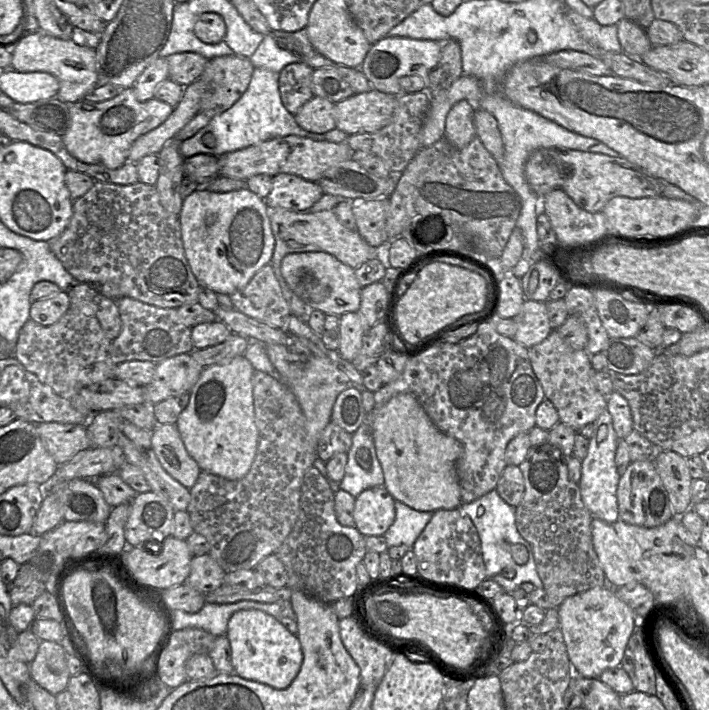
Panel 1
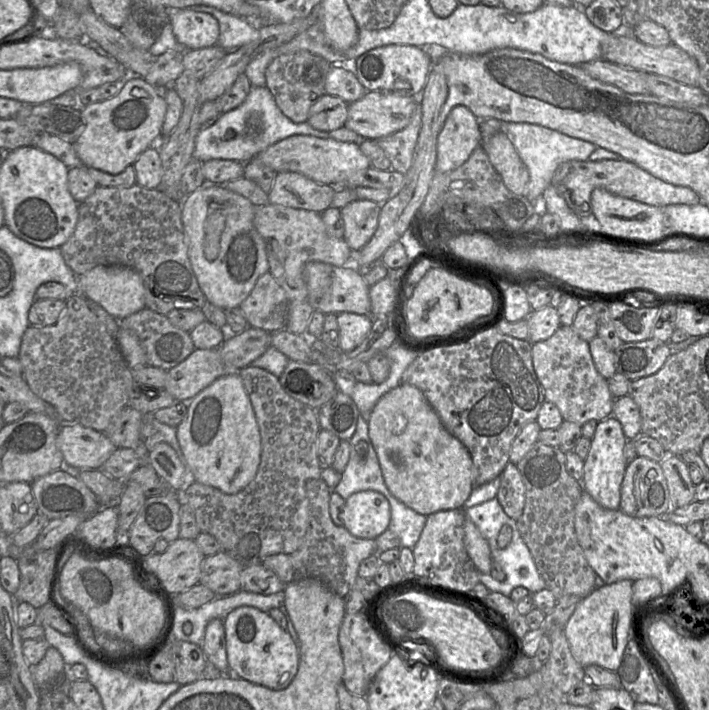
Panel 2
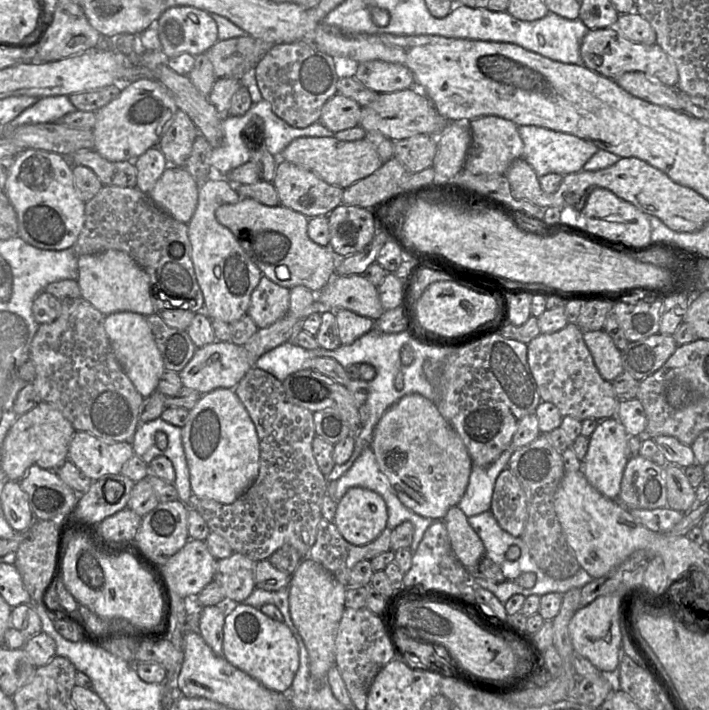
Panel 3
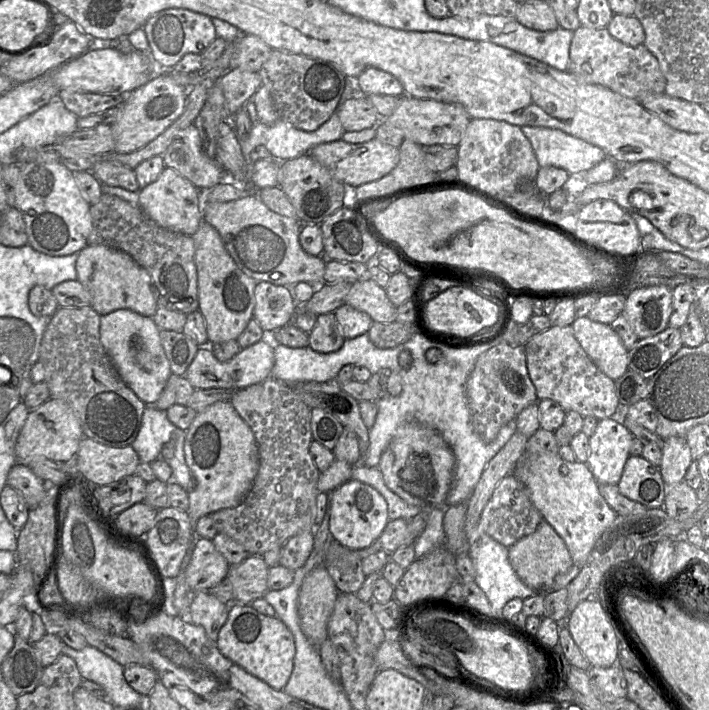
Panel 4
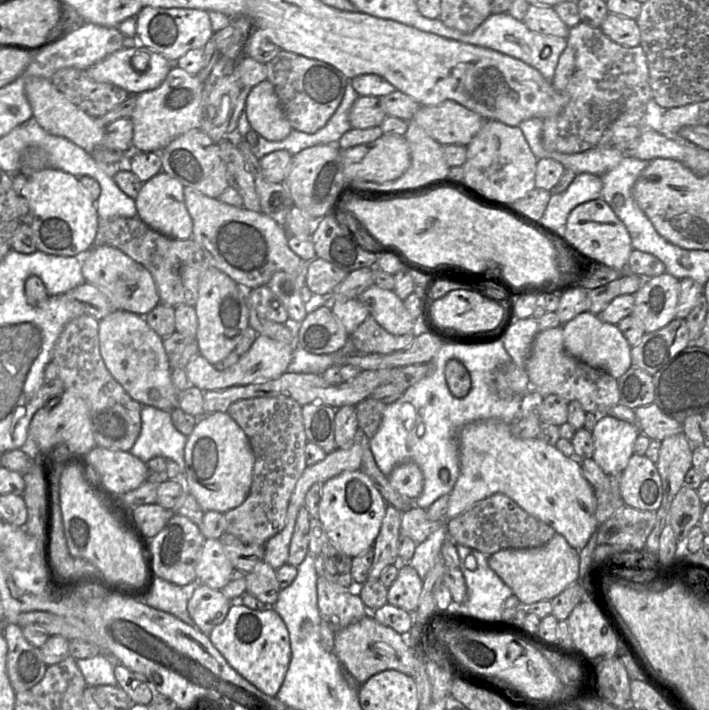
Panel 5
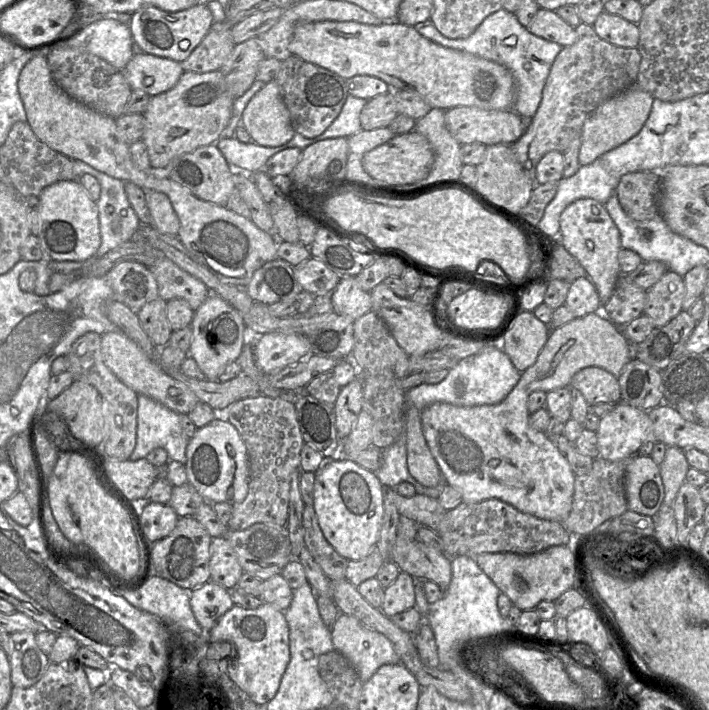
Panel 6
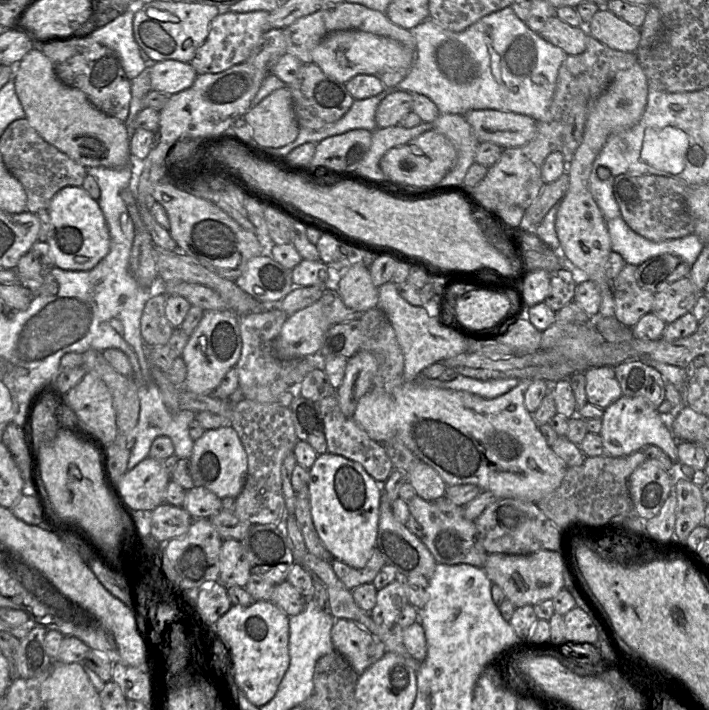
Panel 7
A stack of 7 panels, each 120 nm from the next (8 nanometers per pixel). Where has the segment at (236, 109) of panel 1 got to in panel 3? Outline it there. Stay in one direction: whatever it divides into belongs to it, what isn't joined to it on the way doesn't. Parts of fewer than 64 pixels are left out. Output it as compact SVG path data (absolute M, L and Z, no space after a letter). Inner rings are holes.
M262 99L258 103L252 103L251 108L242 116L231 116L223 119L222 122L224 139L222 144L212 149L210 157L211 166L218 171L218 174L226 175L231 170L250 161L251 137L260 135L263 145L279 159L280 154L286 146L299 137L333 137L334 132L327 129L321 123L316 122L306 128L295 128L279 118L273 111L269 102Z

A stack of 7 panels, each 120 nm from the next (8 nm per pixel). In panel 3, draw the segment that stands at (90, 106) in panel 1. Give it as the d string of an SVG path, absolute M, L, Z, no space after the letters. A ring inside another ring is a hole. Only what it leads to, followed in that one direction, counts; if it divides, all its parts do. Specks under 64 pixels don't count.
M140 78L128 85L123 85L117 98L95 112L96 123L92 129L94 150L103 158L112 162L134 161L149 148L158 145L159 139L178 110L178 106L168 91L155 79Z

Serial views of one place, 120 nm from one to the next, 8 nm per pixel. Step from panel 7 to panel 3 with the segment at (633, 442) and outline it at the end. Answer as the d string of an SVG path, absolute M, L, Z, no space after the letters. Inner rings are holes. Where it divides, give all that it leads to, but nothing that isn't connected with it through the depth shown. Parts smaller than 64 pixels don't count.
M617 417L598 420L598 425L589 437L588 450L582 460L582 473L589 484L599 493L617 500L624 468L627 464L626 446L628 435Z

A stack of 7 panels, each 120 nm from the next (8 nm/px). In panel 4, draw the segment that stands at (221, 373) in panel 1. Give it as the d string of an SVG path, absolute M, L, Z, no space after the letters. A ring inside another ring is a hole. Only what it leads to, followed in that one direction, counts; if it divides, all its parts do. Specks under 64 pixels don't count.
M218 401L207 408L205 408L203 411L196 414L195 418L192 421L192 424L186 431L186 438L184 441L184 455L185 455L185 461L186 465L189 468L190 476L191 476L191 490L188 492L188 499L189 499L189 507L187 510L187 514L189 516L189 519L191 521L191 525L193 528L193 534L194 534L194 543L196 541L195 537L195 525L198 522L198 520L206 515L210 515L214 512L217 512L222 509L228 509L228 508L235 508L239 504L243 502L247 494L252 488L254 479L258 473L259 469L259 453L258 453L258 446L257 442L255 440L255 436L249 427L249 425L240 417L238 412L235 410L233 405L230 401Z

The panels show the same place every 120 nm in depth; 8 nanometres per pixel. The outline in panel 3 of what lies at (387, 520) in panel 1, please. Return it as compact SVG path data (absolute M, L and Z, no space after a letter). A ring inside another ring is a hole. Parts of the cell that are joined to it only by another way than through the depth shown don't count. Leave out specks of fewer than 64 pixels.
M352 487L337 503L333 523L348 543L363 546L380 535L387 520L386 503L378 493Z

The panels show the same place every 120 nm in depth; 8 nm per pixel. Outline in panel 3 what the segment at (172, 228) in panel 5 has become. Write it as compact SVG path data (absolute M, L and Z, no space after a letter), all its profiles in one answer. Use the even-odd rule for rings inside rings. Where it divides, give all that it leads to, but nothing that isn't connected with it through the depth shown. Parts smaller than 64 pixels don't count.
M167 166L148 195L159 209L187 224L196 209L198 191L199 184L184 167Z

